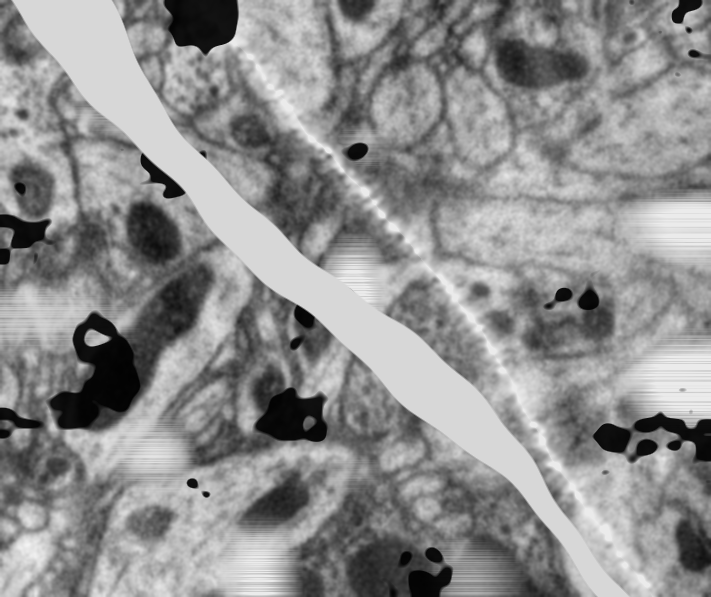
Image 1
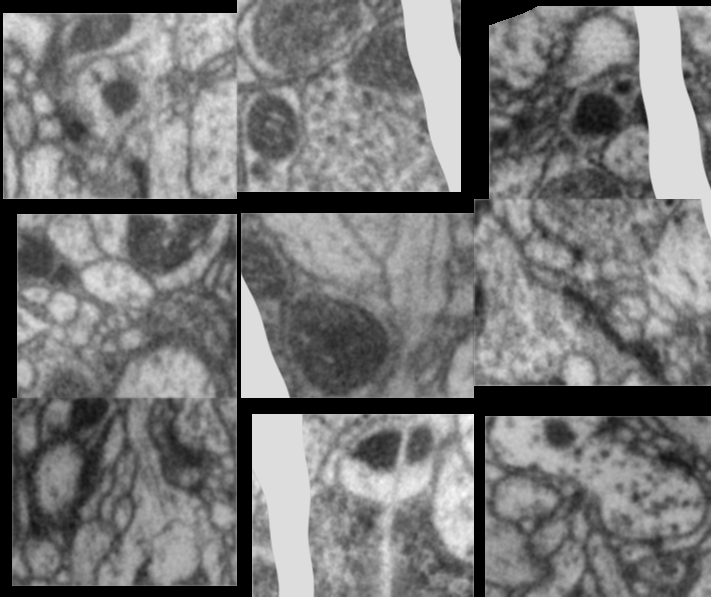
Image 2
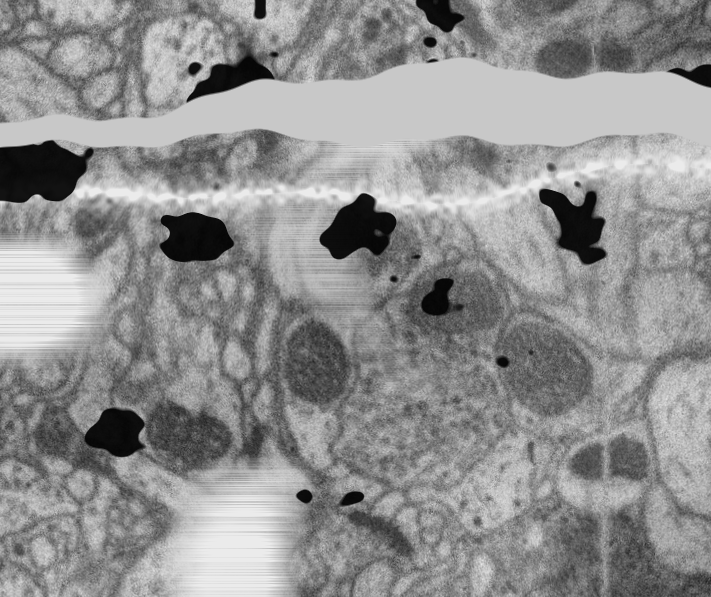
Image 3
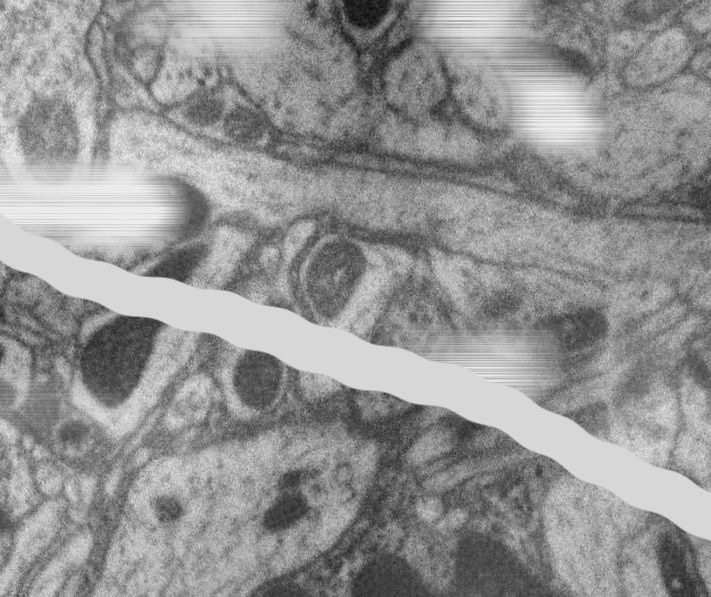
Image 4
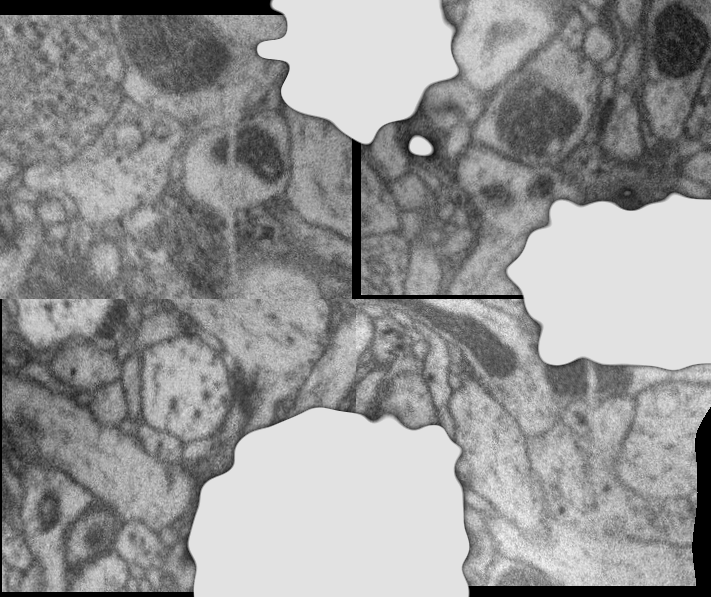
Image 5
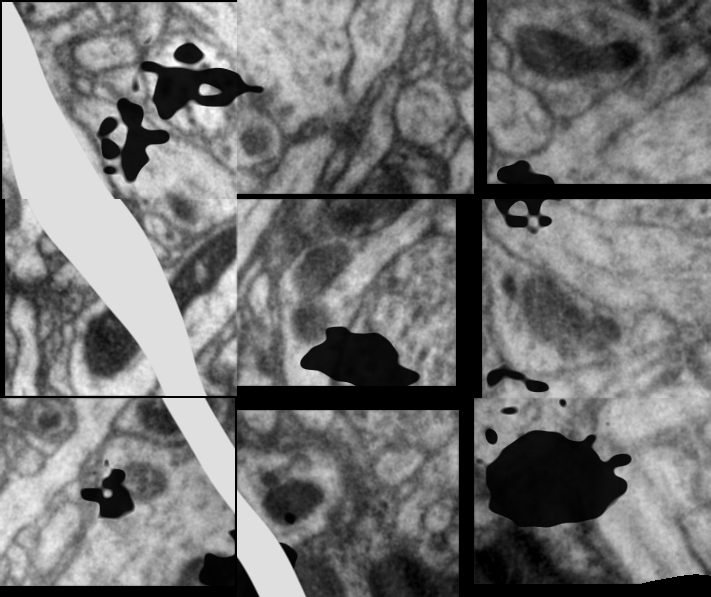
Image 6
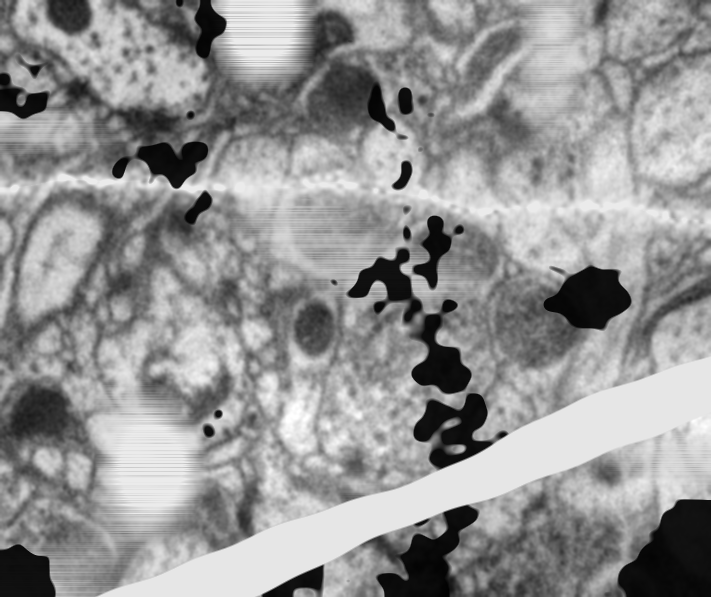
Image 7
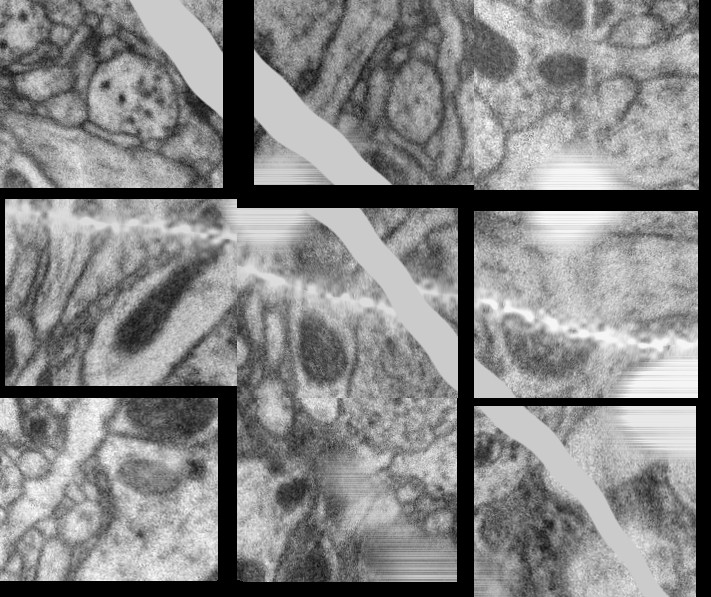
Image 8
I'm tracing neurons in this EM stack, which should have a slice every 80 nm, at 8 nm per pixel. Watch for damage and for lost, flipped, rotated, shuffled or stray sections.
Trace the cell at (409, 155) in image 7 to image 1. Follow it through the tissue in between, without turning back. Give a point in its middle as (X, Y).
(406, 106)

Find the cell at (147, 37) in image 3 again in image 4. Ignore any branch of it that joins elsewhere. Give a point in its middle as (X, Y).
(188, 64)

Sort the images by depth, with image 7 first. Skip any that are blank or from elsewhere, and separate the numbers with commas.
7, 2, 3, 5, 8, 6, 1, 4

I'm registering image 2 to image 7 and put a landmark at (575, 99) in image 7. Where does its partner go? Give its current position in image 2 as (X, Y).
(142, 111)

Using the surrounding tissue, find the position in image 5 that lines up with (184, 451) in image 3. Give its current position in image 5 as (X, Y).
(528, 135)

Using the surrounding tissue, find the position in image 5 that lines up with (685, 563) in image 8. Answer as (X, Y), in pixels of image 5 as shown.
(313, 271)

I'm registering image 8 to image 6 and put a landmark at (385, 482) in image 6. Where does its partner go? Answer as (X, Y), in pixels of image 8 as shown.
(375, 463)

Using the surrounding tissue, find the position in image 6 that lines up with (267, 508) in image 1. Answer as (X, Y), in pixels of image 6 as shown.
(288, 494)

